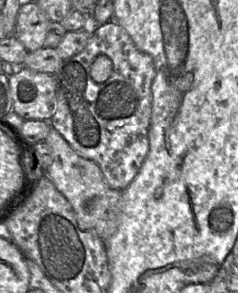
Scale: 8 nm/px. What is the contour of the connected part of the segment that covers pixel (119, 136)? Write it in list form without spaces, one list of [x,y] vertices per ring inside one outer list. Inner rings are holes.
[[[110,20],[109,22],[100,25],[94,25],[91,23],[91,35],[86,47],[80,53],[63,60],[63,63],[58,71],[50,75],[53,75],[56,80],[56,99],[54,113],[50,120],[51,126],[56,129],[56,131],[65,139],[65,141],[72,147],[72,149],[75,150],[79,156],[94,161],[100,167],[107,184],[112,189],[117,191],[125,190],[140,172],[150,151],[149,128],[152,111],[151,86],[155,77],[155,66],[152,57],[147,53],[139,50],[124,28],[121,27],[115,20]],[[99,55],[108,57],[111,60],[113,66],[110,77],[104,82],[100,83],[94,81],[90,75],[91,65],[95,58]]]

